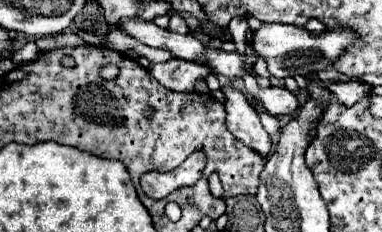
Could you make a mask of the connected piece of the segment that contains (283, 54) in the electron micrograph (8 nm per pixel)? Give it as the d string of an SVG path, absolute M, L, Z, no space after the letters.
M261 24L261 28L251 30L251 48L257 56L267 62L267 70L275 78L287 78L297 74L321 72L333 64L333 60L355 42L357 34L351 30L325 30L319 36L309 34L305 28L291 24Z

